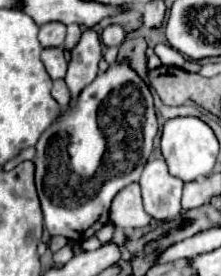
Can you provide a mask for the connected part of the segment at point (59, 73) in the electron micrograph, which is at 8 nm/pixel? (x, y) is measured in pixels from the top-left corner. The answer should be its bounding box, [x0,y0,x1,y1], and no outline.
[41,48,67,80]

